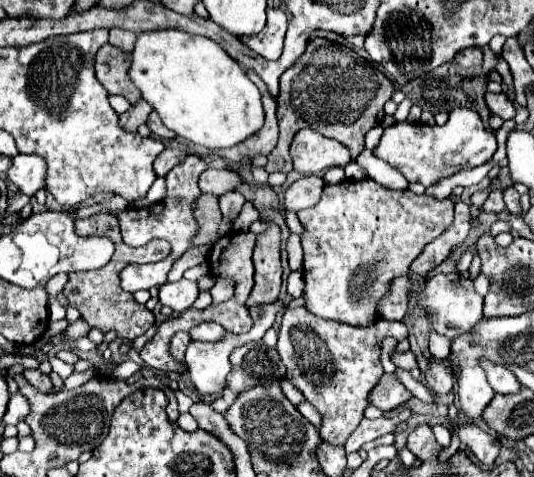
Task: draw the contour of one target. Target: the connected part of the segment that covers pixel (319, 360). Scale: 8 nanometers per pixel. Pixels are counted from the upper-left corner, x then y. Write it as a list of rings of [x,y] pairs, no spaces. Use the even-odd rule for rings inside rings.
[[[290,308],[284,312],[276,348],[286,366],[286,378],[322,414],[318,432],[324,442],[344,446],[348,436],[364,418],[364,410],[370,404],[368,392],[372,392],[372,386],[376,386],[384,374],[380,364],[380,342],[388,336],[406,340],[408,330],[404,322],[380,320],[374,326],[356,328],[318,318],[304,308]]]

